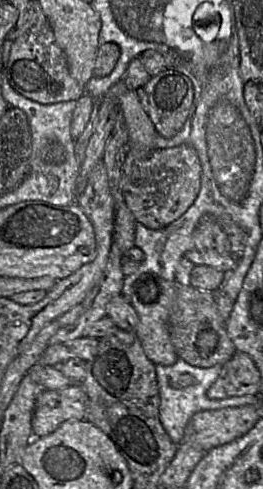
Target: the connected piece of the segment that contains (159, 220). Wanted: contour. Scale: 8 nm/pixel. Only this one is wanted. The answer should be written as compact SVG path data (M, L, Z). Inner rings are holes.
M189 144L149 153L128 150L122 168L121 189L136 222L150 229L162 229L182 216L198 196L201 172L197 151Z

